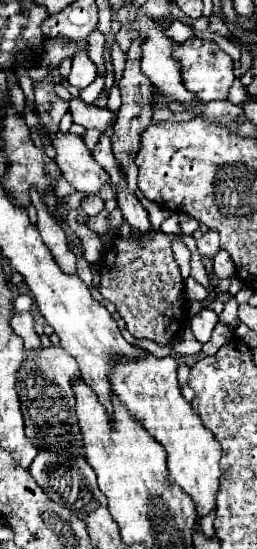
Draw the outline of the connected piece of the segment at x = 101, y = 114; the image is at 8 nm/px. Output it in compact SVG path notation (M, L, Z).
M79 96L69 100L69 112L75 124L81 124L83 128L97 128L99 132L105 132L109 124L115 120L115 114L109 108L97 108L95 104L85 104Z

